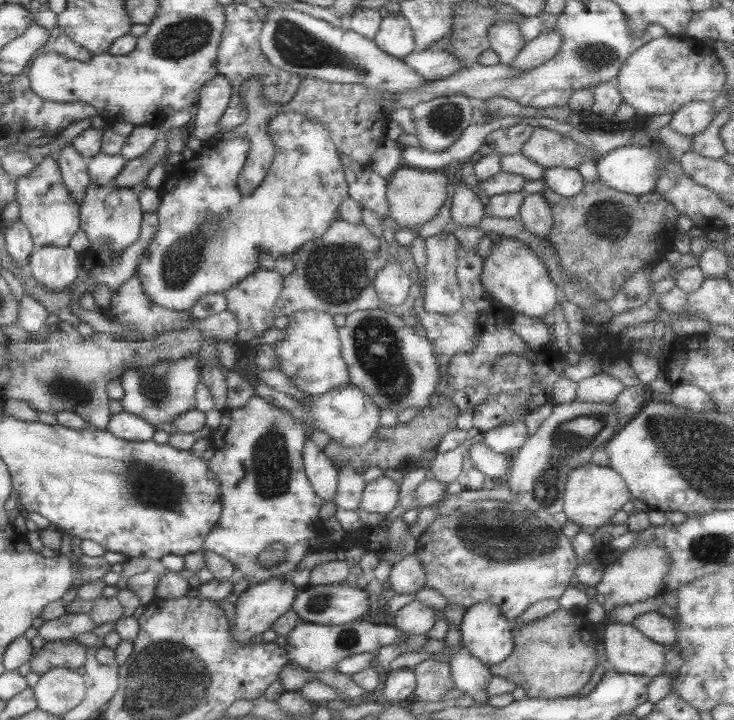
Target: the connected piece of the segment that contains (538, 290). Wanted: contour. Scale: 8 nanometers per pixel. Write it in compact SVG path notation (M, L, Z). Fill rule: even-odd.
M491 236L491 249L489 250L489 256L483 259L479 282L485 294L491 294L499 302L499 306L510 309L514 314L523 314L523 316L529 316L529 318L544 319L559 300L557 286L548 275L542 260L527 244L510 237Z

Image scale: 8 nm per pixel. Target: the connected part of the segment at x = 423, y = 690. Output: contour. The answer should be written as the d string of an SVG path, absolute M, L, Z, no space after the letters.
M426 659L411 669L415 675L413 701L439 702L443 694L453 688L448 663Z

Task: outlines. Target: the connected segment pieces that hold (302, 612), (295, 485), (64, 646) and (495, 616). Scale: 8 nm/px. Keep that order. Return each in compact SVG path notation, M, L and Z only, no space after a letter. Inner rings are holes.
M351 577L340 584L308 586L296 594L291 610L297 614L301 622L311 624L340 626L346 624L345 622L359 621L370 608L370 592L365 588L356 588L353 581Z
M257 396L251 397L241 408L227 408L223 411L220 426L214 432L215 440L211 446L214 454L207 460L207 467L217 479L221 510L217 522L205 535L202 548L227 559L249 584L285 576L289 571L292 573L303 556L315 548L317 538L320 537L319 532L323 528L318 513L321 499L315 495L302 466L301 451L307 435L303 423L293 419L287 411ZM275 542L285 546L285 559L274 566L262 568L257 556L265 546Z
M73 639L43 642L43 646L36 650L33 659L29 660L29 670L42 675L50 667L67 667L75 670L83 666L86 656L85 648L79 646Z
M477 602L461 618L461 645L483 665L497 664L512 651L511 626L497 606Z

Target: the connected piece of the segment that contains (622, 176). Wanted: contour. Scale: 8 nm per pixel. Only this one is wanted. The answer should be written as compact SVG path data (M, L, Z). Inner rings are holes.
M633 144L615 148L594 164L598 181L617 192L633 196L651 193L662 156L656 149Z

